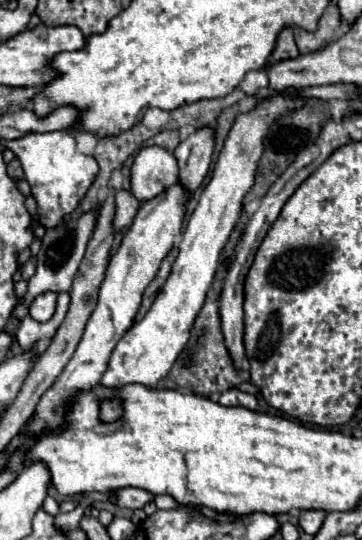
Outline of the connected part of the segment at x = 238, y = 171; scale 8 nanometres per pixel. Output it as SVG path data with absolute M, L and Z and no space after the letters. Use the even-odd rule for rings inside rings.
M290 88L284 90L280 96L270 96L258 102L250 112L240 114L236 118L224 142L224 148L216 160L212 178L208 186L202 190L198 206L186 224L180 252L176 258L178 264L172 264L172 272L162 290L158 292L154 304L146 312L146 316L140 322L136 322L114 348L108 372L100 380L100 386L122 388L126 384L142 384L146 388L156 388L156 384L168 376L172 364L178 360L180 352L186 348L190 340L192 324L204 306L206 294L220 266L222 248L226 246L234 226L238 224L242 198L254 184L254 174L258 168L258 160L262 156L262 140L280 116L300 108L302 104L302 96Z

